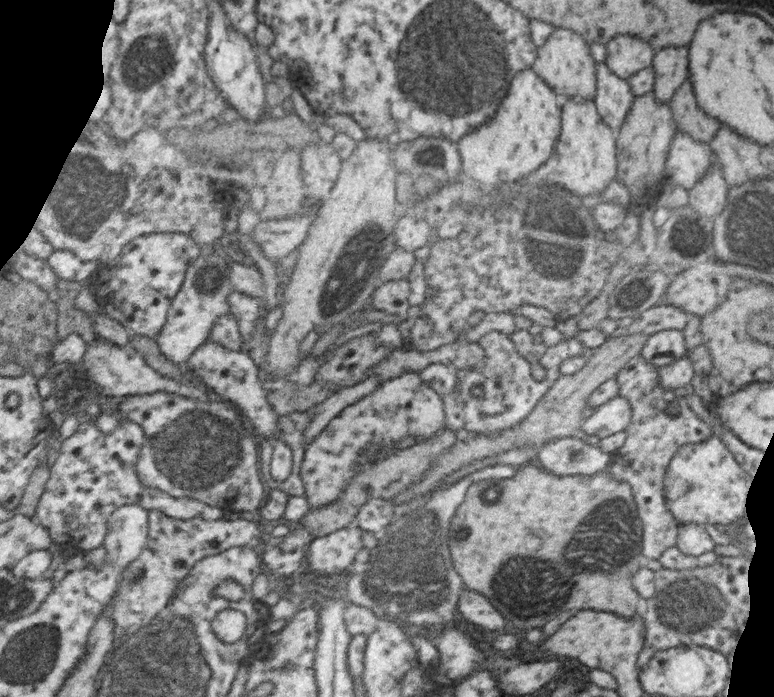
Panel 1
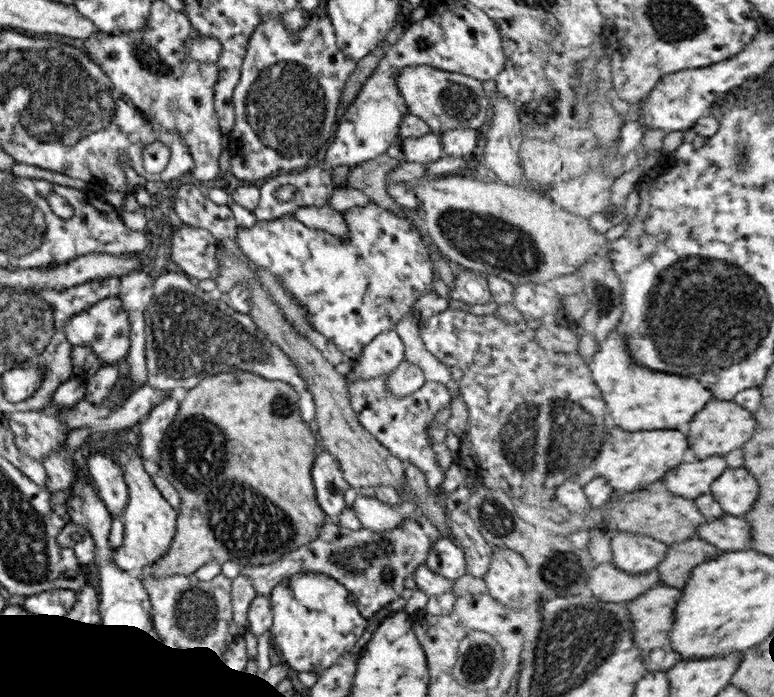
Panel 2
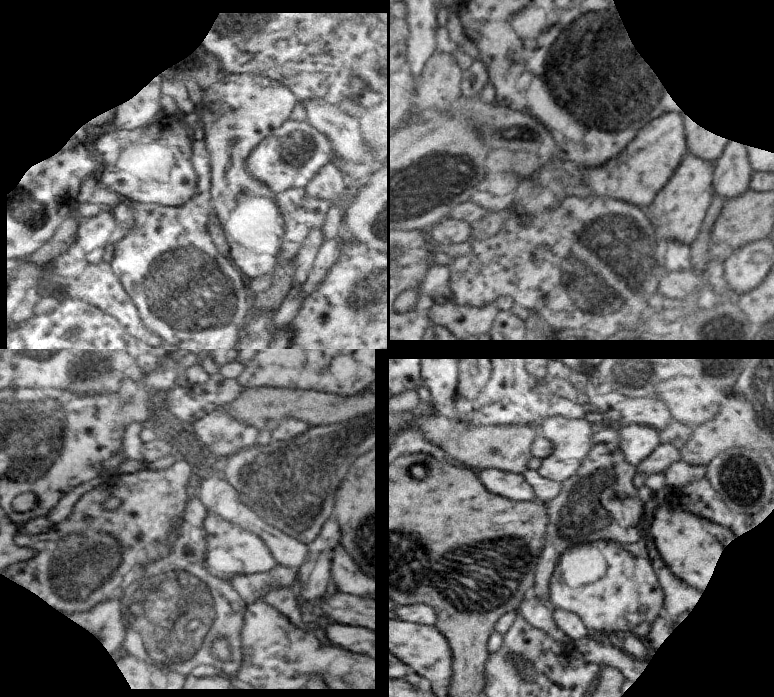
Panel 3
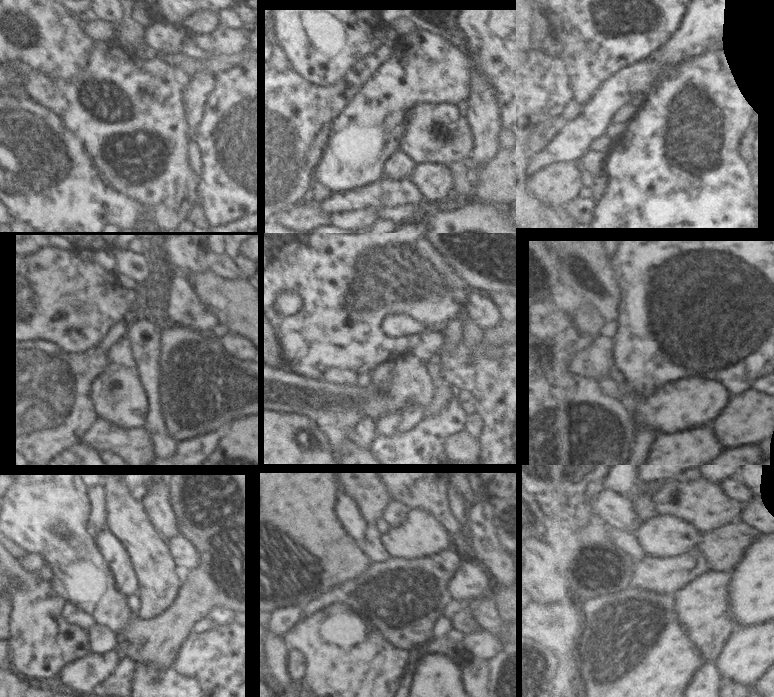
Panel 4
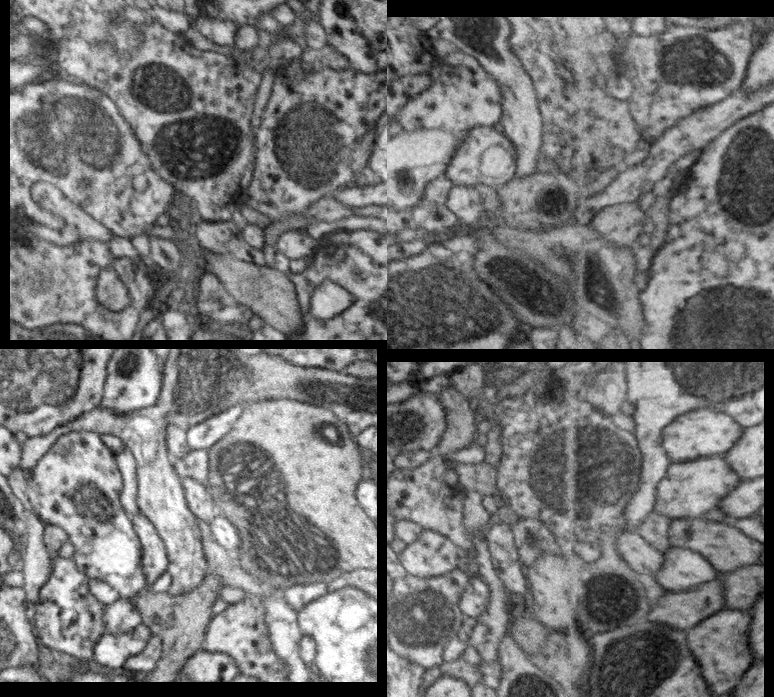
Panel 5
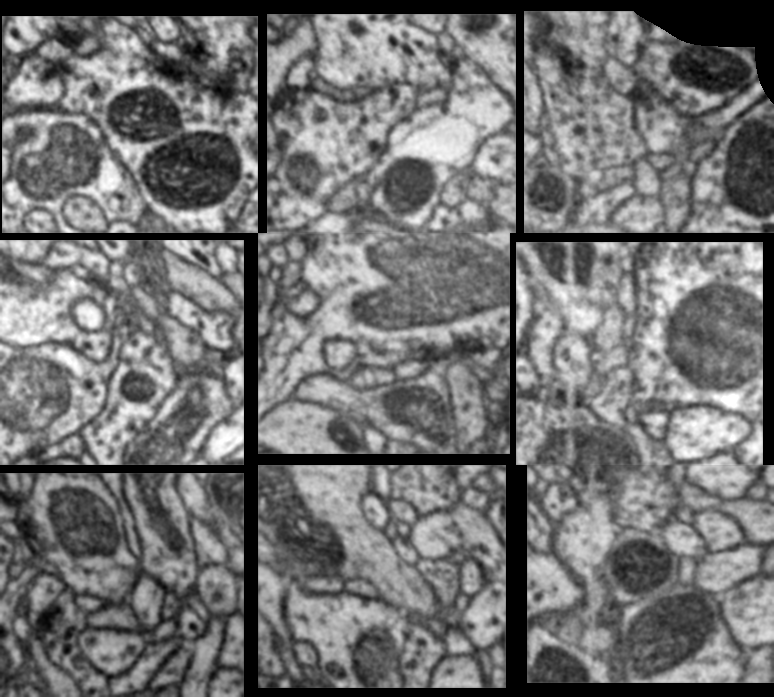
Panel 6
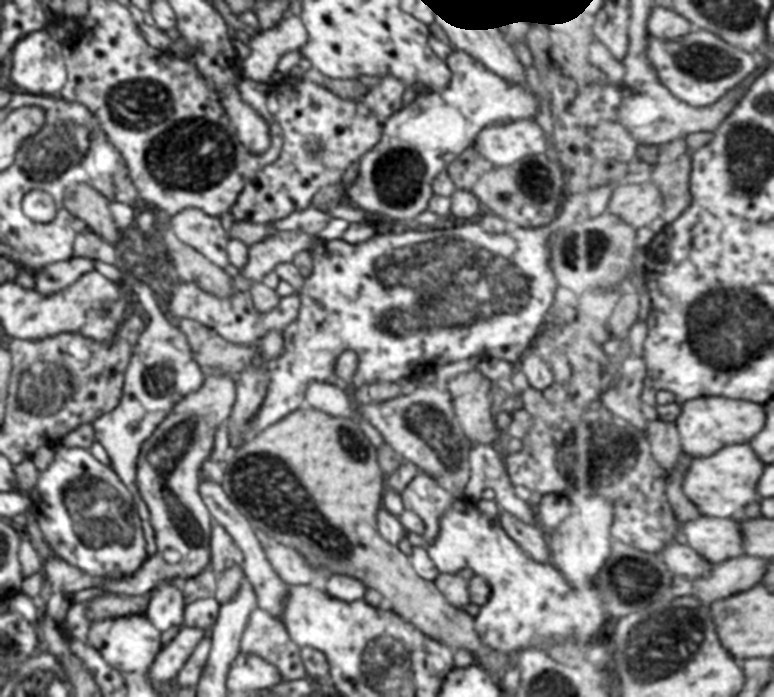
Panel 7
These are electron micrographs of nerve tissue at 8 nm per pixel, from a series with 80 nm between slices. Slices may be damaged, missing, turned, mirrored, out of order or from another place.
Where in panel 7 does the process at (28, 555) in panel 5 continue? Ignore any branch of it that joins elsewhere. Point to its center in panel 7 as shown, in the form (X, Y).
(168, 469)

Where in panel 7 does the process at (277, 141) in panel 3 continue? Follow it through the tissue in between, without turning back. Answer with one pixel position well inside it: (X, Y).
(500, 145)

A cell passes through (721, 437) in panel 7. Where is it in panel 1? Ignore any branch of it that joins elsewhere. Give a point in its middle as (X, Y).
(525, 129)

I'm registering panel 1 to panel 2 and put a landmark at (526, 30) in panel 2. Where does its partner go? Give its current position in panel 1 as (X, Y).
(148, 204)

